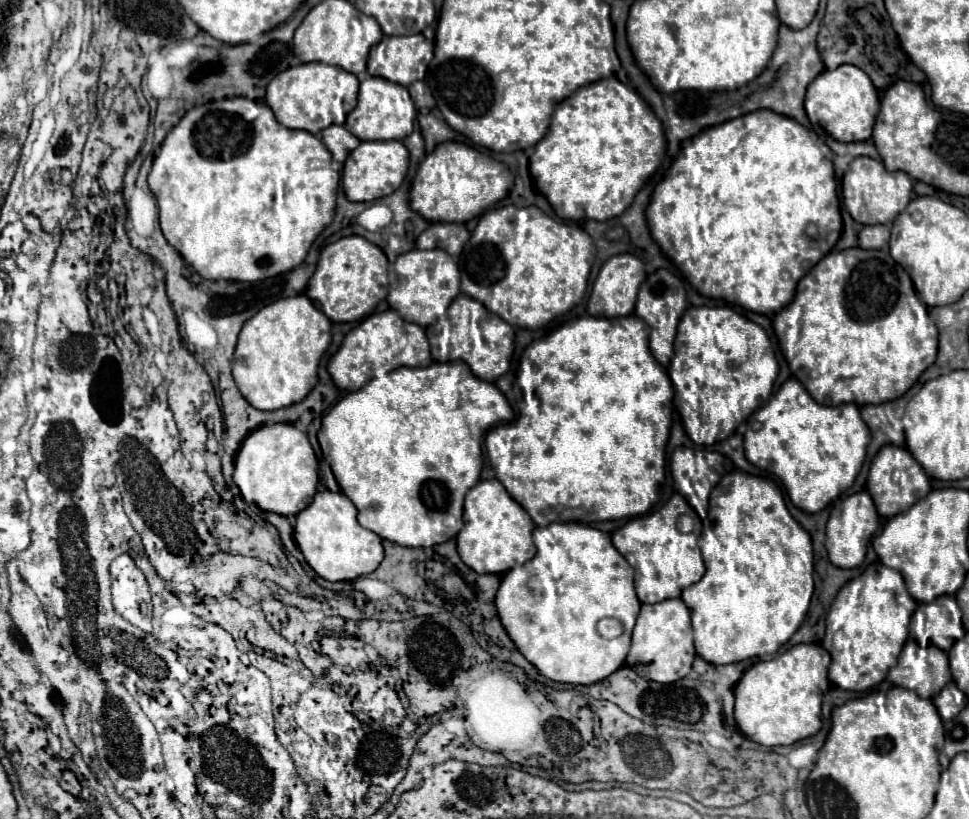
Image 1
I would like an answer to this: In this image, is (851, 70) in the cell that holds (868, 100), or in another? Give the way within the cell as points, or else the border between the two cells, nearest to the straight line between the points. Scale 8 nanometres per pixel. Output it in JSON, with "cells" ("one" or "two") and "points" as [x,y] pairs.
{"cells":"one","points":[[869,96]]}

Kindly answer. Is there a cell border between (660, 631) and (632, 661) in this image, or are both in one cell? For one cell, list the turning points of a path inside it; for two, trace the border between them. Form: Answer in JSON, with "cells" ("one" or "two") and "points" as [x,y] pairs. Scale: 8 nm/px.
{"cells":"one","points":[[646,647]]}

